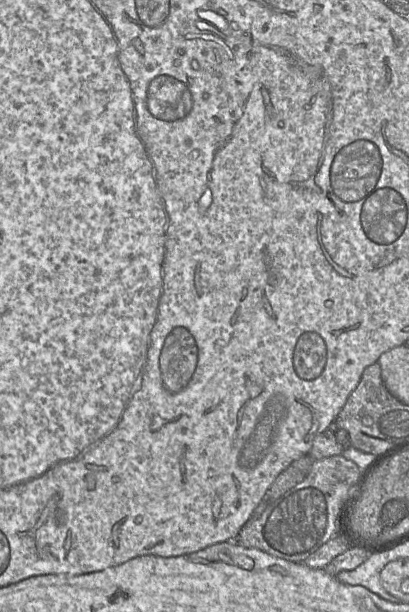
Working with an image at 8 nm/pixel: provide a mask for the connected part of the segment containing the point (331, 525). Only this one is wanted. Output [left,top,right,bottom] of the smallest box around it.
[233,455,360,562]

